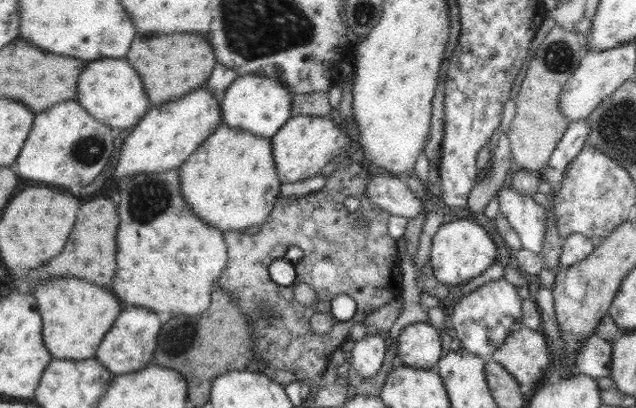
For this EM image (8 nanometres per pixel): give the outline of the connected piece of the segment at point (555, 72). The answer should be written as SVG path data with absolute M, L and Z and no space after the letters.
M554 26L529 61L529 69L525 73L521 89L514 98L517 104L516 115L506 131L513 159L521 169L535 173L547 167L549 157L569 125L559 108L562 87L567 83L567 79L575 74L575 69L587 53L579 34L567 33L566 29Z

